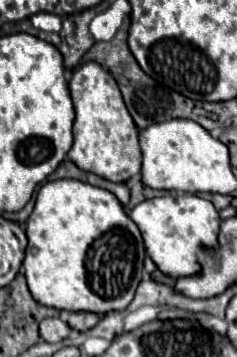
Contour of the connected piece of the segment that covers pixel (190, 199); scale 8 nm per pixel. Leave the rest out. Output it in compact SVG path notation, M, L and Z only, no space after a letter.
M169 194L145 200L131 210L131 220L139 226L145 252L155 266L171 278L193 276L201 272L197 252L201 248L217 248L221 218L215 206L195 194Z

